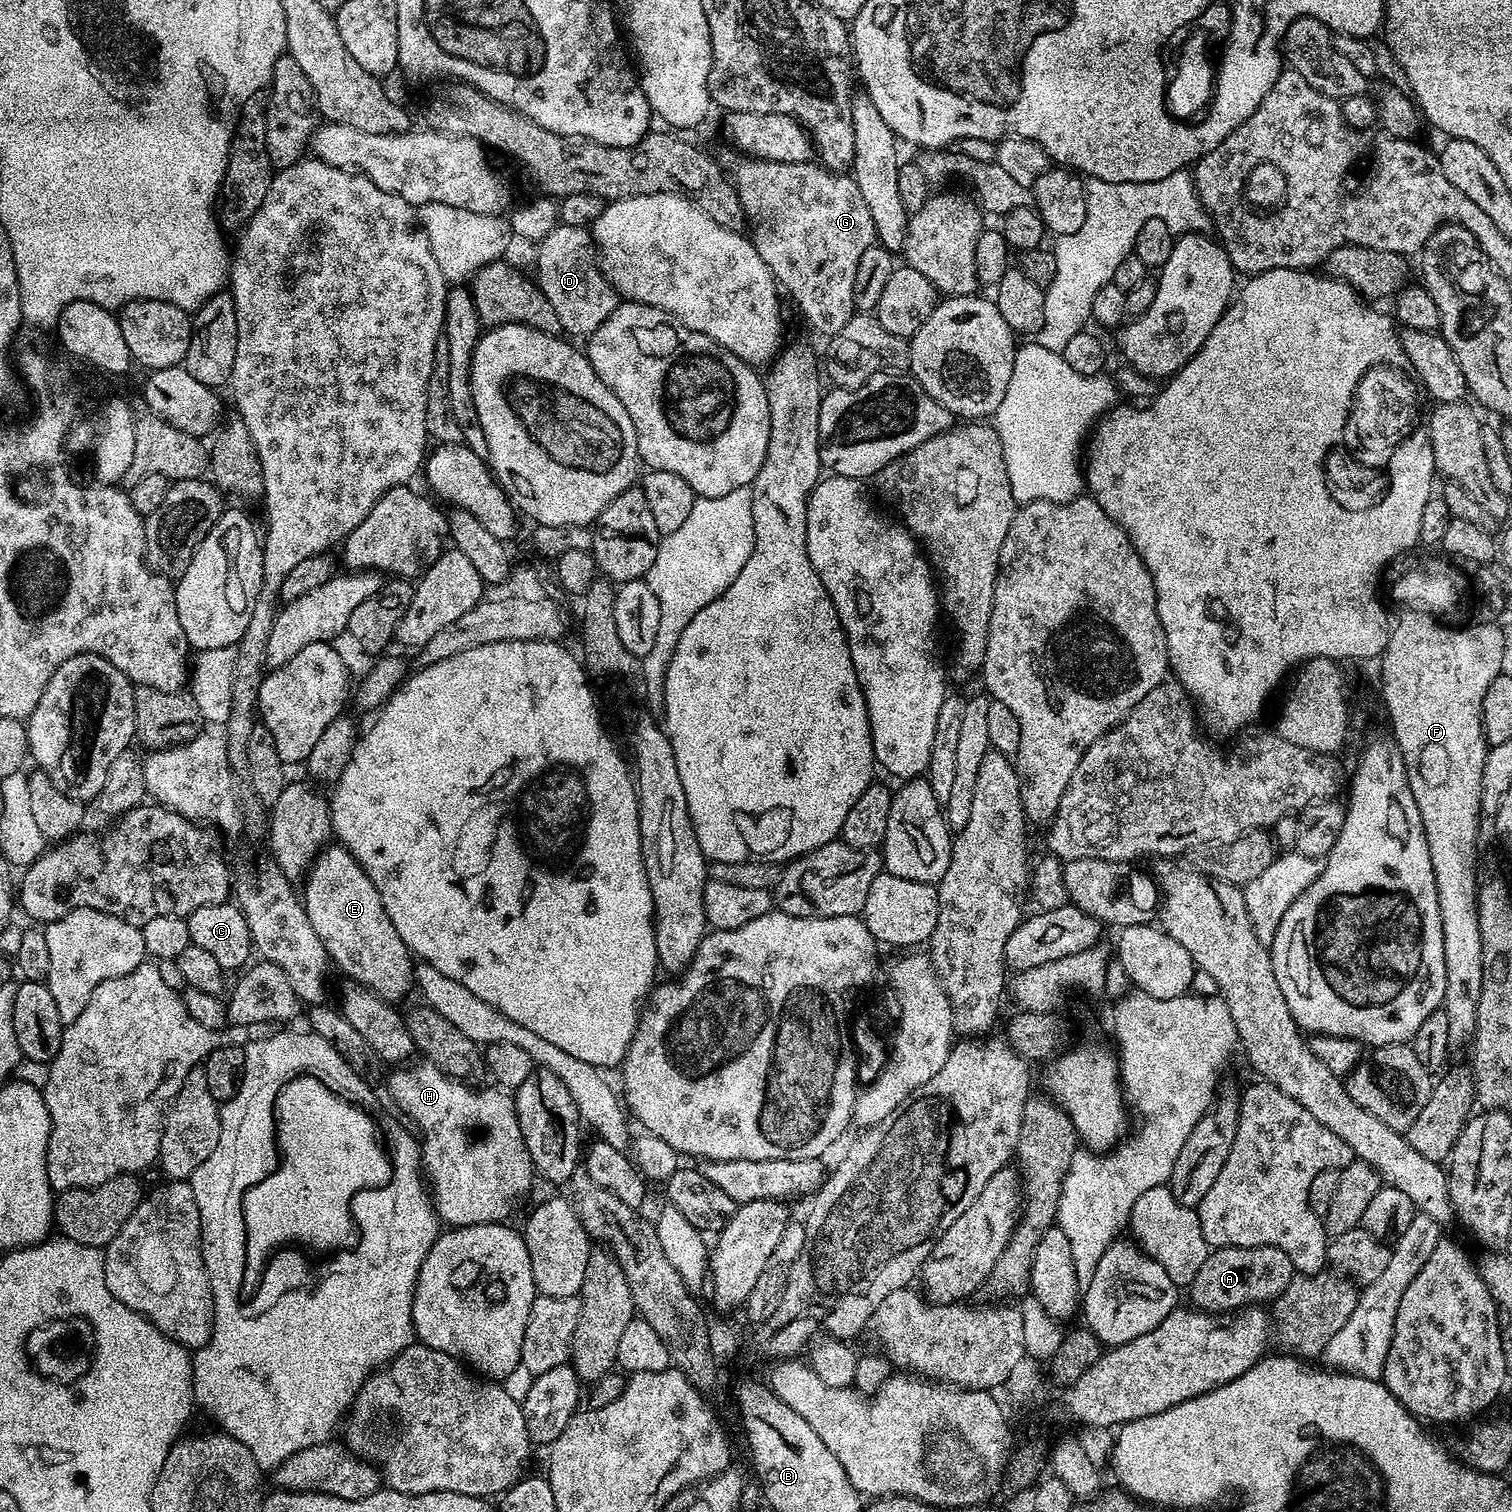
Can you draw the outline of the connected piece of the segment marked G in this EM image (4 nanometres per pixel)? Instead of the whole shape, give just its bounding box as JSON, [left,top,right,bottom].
[726,154,877,338]

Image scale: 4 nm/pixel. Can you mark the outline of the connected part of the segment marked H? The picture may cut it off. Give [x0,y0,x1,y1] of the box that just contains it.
[388,1062,534,1228]

